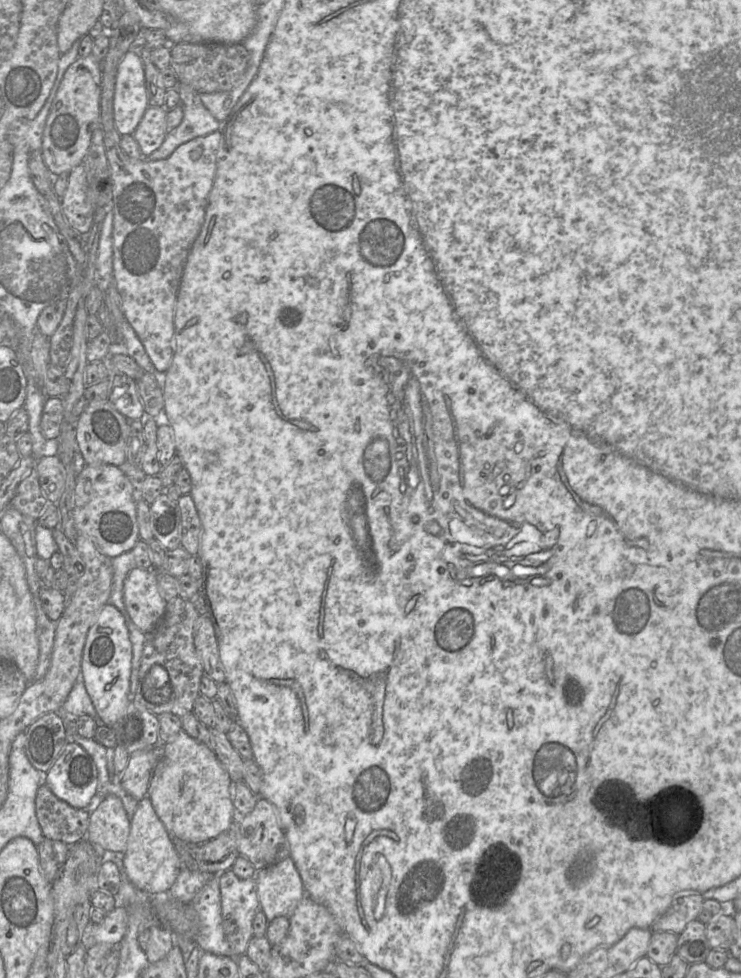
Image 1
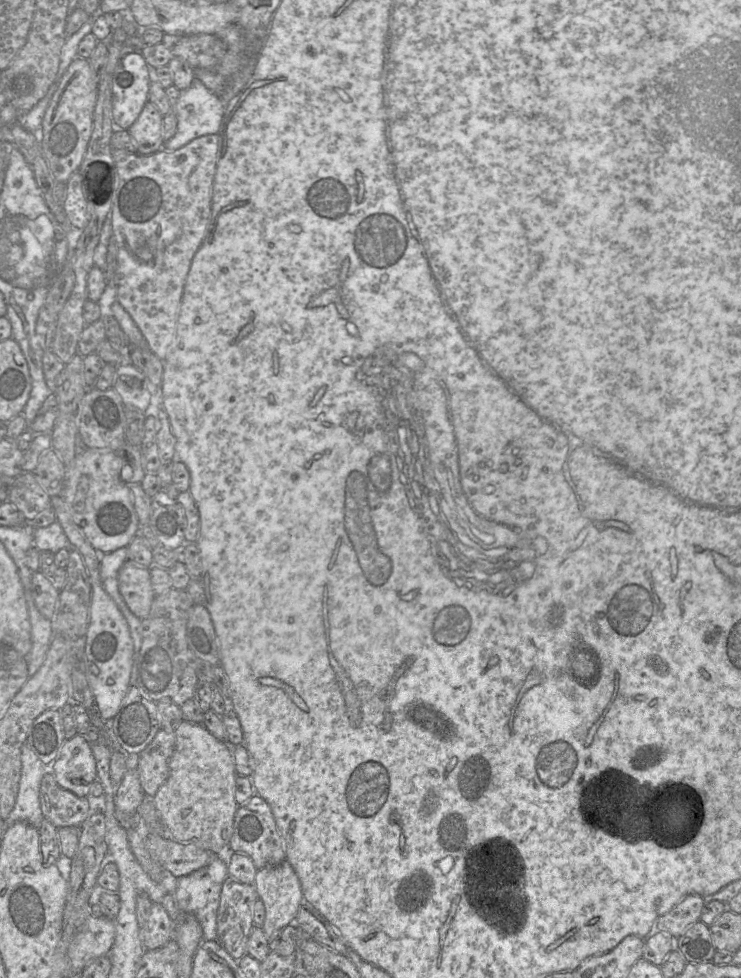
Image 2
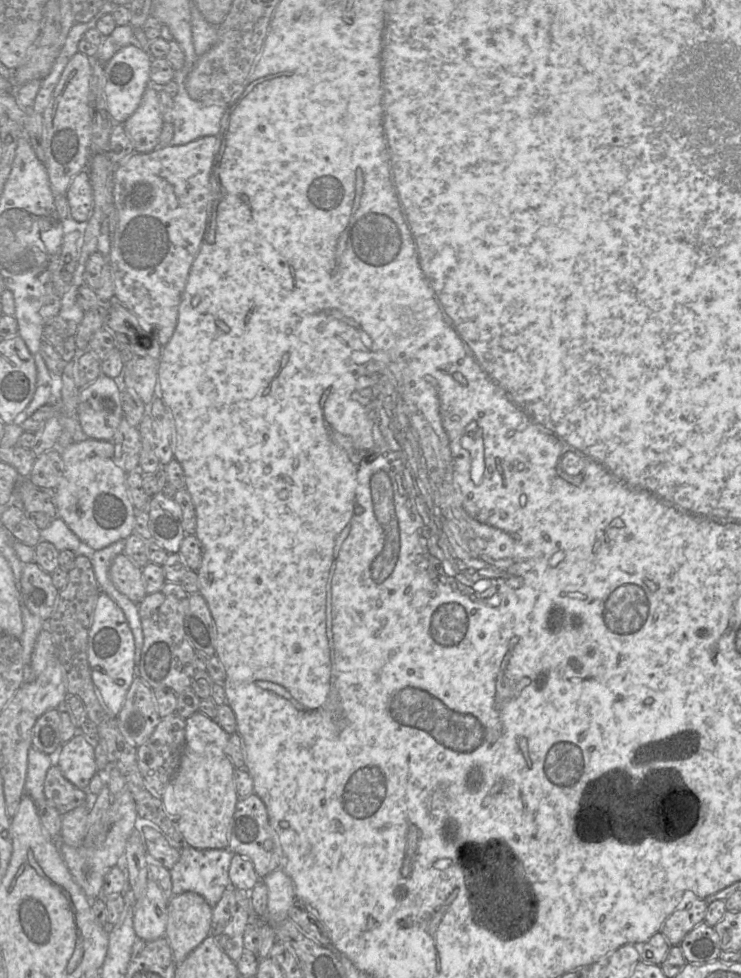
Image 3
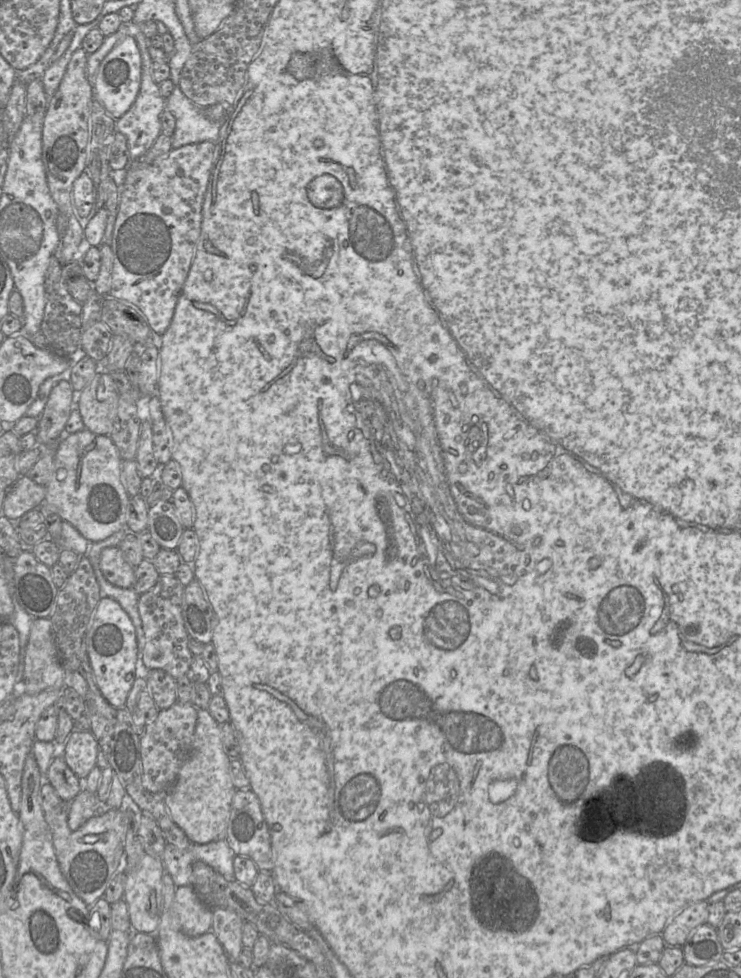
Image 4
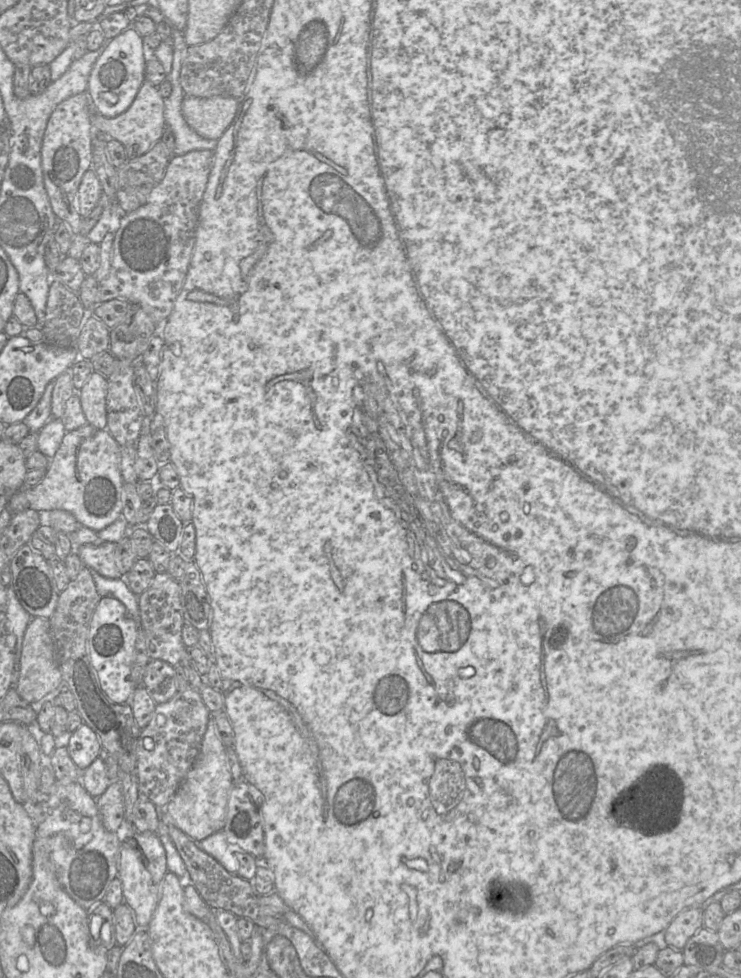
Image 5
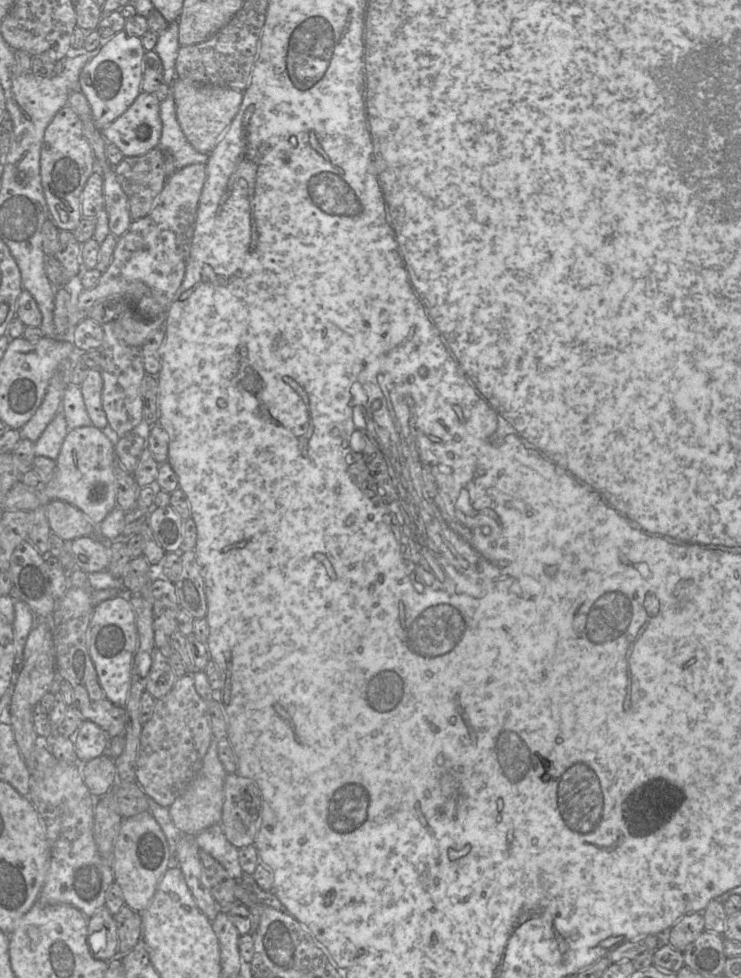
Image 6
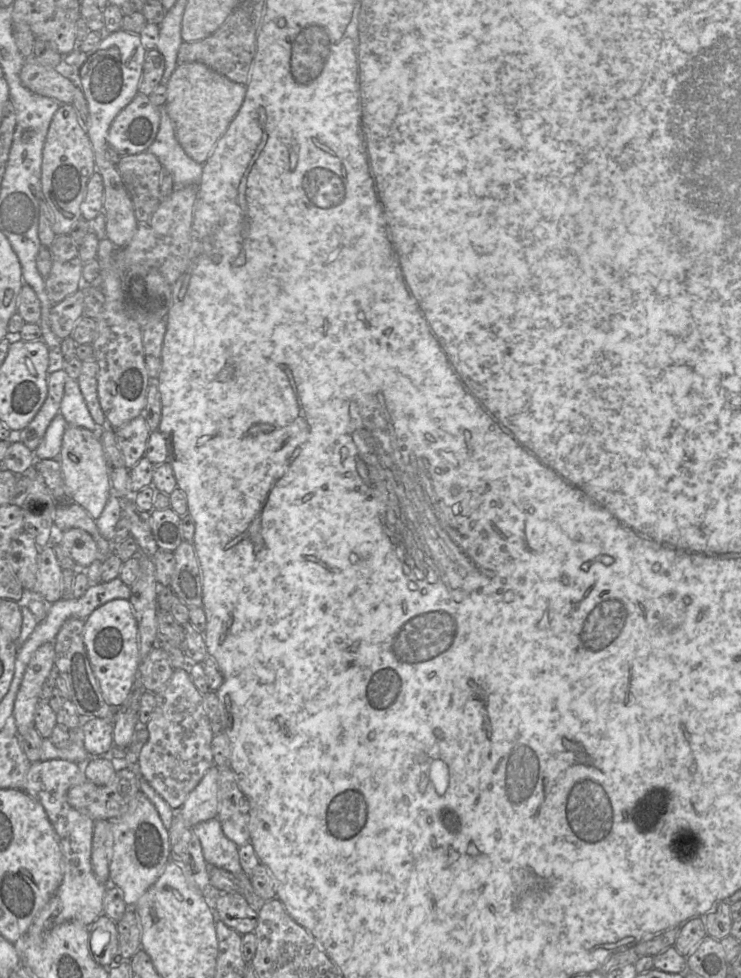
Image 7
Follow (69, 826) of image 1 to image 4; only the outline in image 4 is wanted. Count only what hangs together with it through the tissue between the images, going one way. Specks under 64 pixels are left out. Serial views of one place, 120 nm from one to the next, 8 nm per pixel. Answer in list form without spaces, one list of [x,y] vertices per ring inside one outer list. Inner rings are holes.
[[[57,756],[52,760],[46,780],[64,803],[70,803],[83,790],[84,780],[73,773],[63,756]]]

